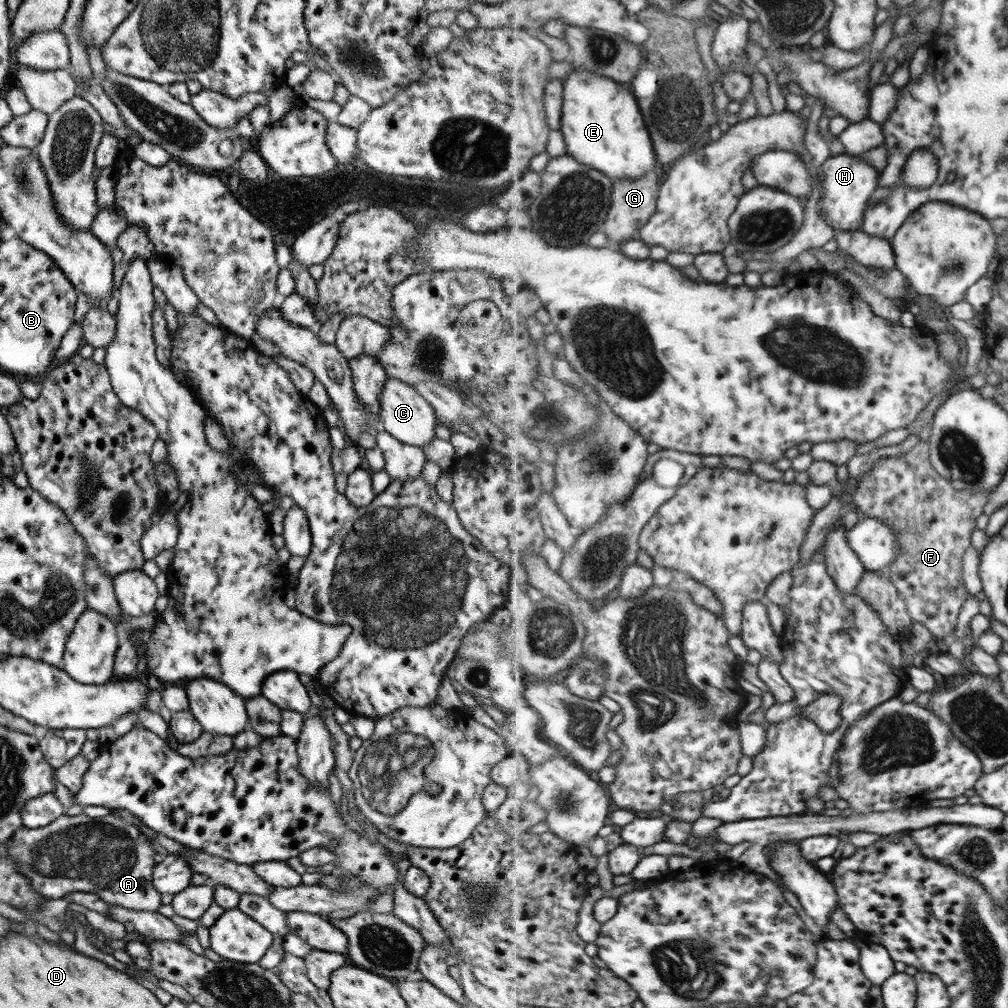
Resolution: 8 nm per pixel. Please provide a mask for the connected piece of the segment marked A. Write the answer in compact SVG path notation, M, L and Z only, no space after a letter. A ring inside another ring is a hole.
M83 813L74 816L63 814L41 828L19 827L8 840L7 854L16 862L18 871L28 878L33 890L46 899L63 898L75 891L87 891L96 894L103 902L129 910L157 911L162 905L159 901L160 892L152 885L153 855L156 853L150 839L135 825L127 826L124 822L117 822L110 826L101 817L90 818Z

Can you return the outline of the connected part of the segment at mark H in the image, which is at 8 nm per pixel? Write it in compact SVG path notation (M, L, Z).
M847 152L829 156L819 170L824 175L822 198L818 201L820 215L836 230L862 228L868 205L871 202L879 202L878 197L885 189L880 185L882 173L857 155L849 155Z

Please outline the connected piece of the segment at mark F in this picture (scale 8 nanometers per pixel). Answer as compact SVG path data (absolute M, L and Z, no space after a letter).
M920 440L905 455L879 459L874 464L874 468L863 474L861 488L854 496L854 502L859 508L858 512L863 513L863 517L879 519L889 526L895 537L900 540L902 544L900 555L885 572L898 587L914 620L923 624L941 640L952 636L965 599L972 596L967 589L965 574L963 574L963 556L971 546L971 534L977 530L975 526L977 518L981 514L986 514L986 504L995 490L997 488L974 494L971 491L954 489L931 463L929 440Z

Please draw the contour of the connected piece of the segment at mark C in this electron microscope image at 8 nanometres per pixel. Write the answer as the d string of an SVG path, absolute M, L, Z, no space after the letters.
M387 379L381 387L378 399L380 406L378 417L381 422L381 430L388 432L393 438L422 449L429 439L435 437L433 429L438 424L432 408L412 385L397 379Z

